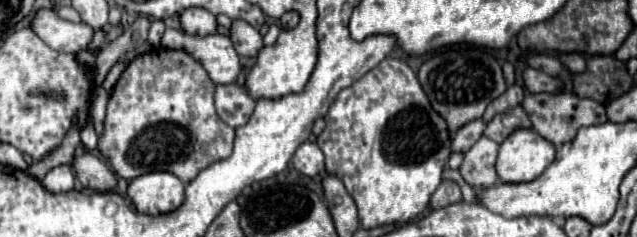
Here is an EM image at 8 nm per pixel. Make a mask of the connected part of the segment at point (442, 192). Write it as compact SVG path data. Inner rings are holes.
M445 180L443 184L439 184L439 188L435 190L435 194L431 196L429 210L437 210L437 208L443 208L443 206L449 206L449 204L457 204L457 202L461 202L461 190L459 190L459 186Z

